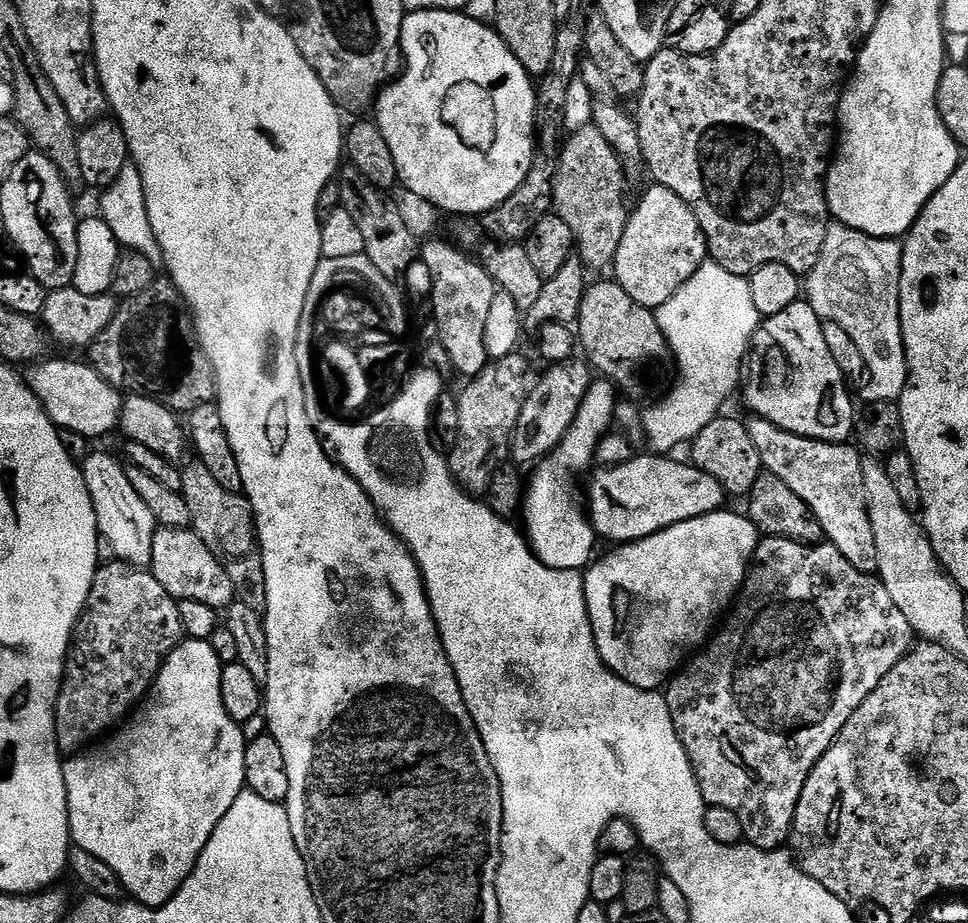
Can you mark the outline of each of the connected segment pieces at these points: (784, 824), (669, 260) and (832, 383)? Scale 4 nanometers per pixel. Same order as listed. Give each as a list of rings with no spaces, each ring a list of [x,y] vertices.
[[[781,536],[761,539],[752,556],[752,563],[748,566],[744,586],[740,589],[734,607],[727,613],[723,624],[724,629],[721,632],[719,629],[707,641],[703,651],[693,655],[673,675],[667,685],[666,699],[670,718],[690,758],[705,805],[725,808],[730,810],[730,814],[738,814],[738,822],[742,822],[744,840],[753,848],[760,848],[763,852],[774,852],[783,849],[789,843],[798,798],[806,786],[806,778],[812,773],[822,754],[826,754],[826,750],[836,741],[836,735],[840,733],[842,726],[846,726],[850,714],[854,714],[854,710],[862,706],[862,702],[876,689],[878,682],[882,682],[882,678],[886,678],[886,674],[890,674],[890,670],[898,666],[898,662],[905,654],[912,651],[914,633],[910,622],[906,622],[906,614],[902,614],[902,610],[894,606],[894,598],[890,598],[890,590],[886,590],[884,583],[875,575],[858,571],[837,550],[835,544],[831,542],[799,544]]]
[[[653,183],[651,187],[645,190],[644,197],[631,209],[628,225],[618,246],[614,280],[622,286],[622,290],[626,290],[626,294],[630,294],[630,298],[634,298],[634,302],[638,302],[643,308],[655,310],[670,302],[674,294],[678,294],[680,287],[706,263],[709,254],[708,243],[698,226],[698,218],[694,218],[690,206],[682,202],[682,198],[678,198],[678,194],[674,194],[674,190],[666,186]]]
[[[804,298],[795,300],[790,306],[786,306],[786,310],[782,310],[778,314],[767,317],[767,319],[761,323],[758,331],[752,336],[752,342],[744,362],[742,375],[738,385],[738,392],[739,395],[744,395],[744,404],[750,411],[752,411],[751,415],[753,417],[761,420],[768,420],[774,426],[778,426],[790,434],[801,436],[807,440],[821,440],[823,444],[842,444],[853,439],[858,408],[857,405],[852,405],[852,400],[848,397],[847,390],[844,389],[844,380],[846,381],[845,375],[836,367],[836,358],[833,357],[830,350],[827,349],[823,328],[824,325],[820,316],[811,308],[811,306],[809,306],[807,299]]]

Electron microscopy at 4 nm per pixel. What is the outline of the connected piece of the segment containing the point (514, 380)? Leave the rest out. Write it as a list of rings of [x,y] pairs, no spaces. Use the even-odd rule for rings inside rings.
[[[513,354],[501,360],[492,360],[488,367],[483,368],[478,375],[471,377],[468,384],[456,396],[458,406],[458,442],[452,451],[447,453],[448,469],[461,488],[472,494],[484,494],[488,491],[488,483],[492,481],[493,469],[488,468],[492,460],[492,447],[507,449],[512,442],[512,431],[518,422],[518,414],[522,410],[524,400],[528,397],[528,360],[521,354]]]

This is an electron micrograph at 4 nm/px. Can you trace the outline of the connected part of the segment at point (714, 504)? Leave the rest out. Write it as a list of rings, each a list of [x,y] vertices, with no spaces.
[[[636,454],[625,464],[614,468],[601,467],[591,473],[592,485],[588,488],[586,508],[597,537],[631,544],[678,522],[719,512],[725,507],[724,487],[710,478],[710,474],[688,462],[679,464],[660,454],[647,455]]]

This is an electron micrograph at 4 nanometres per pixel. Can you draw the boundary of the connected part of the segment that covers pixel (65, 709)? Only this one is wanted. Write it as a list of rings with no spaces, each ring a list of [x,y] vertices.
[[[113,559],[111,563],[101,563],[96,569],[96,577],[90,586],[90,598],[86,598],[86,606],[82,610],[80,621],[76,623],[76,628],[72,632],[72,642],[68,646],[68,659],[64,662],[64,678],[60,681],[60,693],[56,699],[56,744],[64,754],[75,754],[87,749],[109,730],[115,729],[149,695],[165,658],[180,645],[181,640],[185,639],[182,618],[178,618],[178,602],[170,594],[166,594],[162,582],[158,582],[158,578],[154,578],[151,571],[135,568],[132,564],[124,564],[118,559]]]

